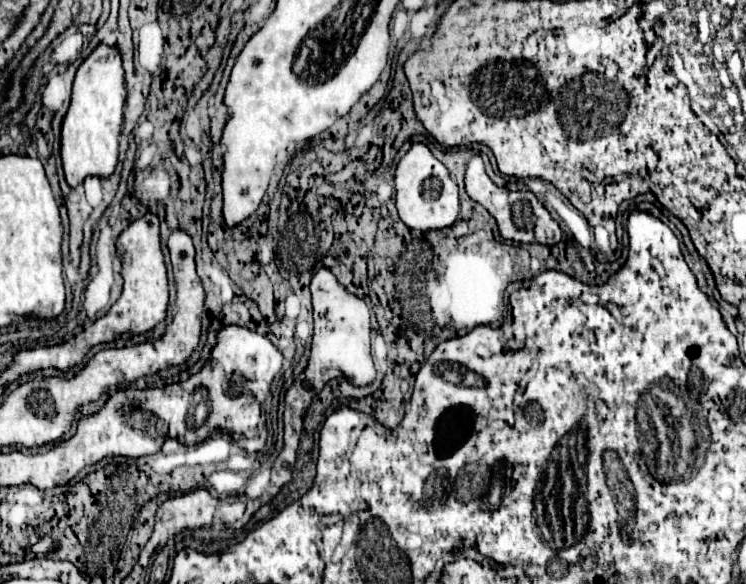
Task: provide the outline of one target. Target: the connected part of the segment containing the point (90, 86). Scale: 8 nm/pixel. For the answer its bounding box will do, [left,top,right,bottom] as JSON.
[61,44,123,188]

